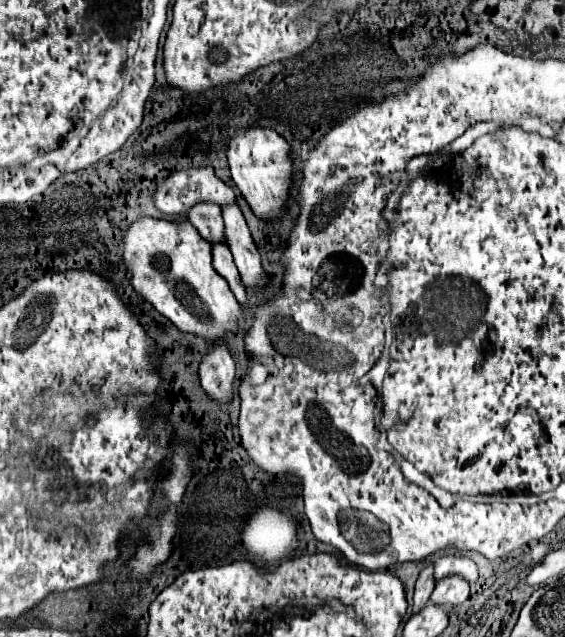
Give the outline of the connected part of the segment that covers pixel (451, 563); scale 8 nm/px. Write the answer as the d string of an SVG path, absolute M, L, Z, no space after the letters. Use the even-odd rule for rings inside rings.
M444 555L434 561L434 579L440 581L448 575L458 575L464 577L468 583L474 583L478 579L478 569L474 561L464 555Z

